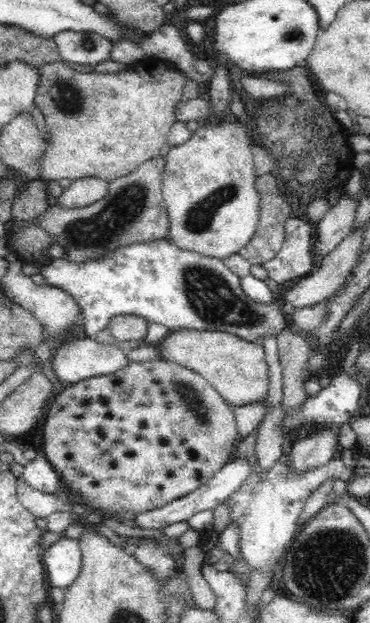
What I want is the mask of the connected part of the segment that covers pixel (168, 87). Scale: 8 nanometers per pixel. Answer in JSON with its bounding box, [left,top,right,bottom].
[33,58,188,182]

